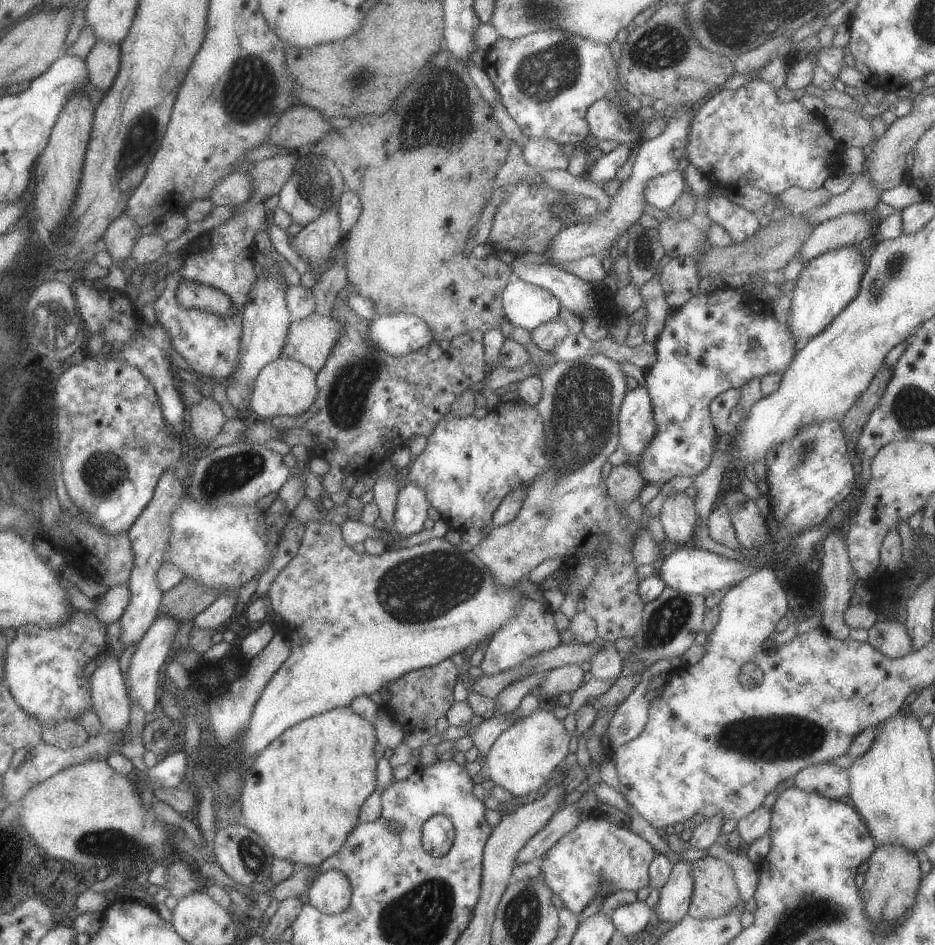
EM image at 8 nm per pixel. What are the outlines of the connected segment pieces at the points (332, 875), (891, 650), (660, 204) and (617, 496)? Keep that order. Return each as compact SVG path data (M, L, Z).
M333 869L319 873L305 892L308 904L326 915L343 912L350 903L350 894L347 877Z
M877 618L866 631L868 634L866 642L871 648L890 659L898 659L911 652L911 641L903 622Z
M669 171L648 180L644 190L644 202L649 208L667 211L675 199L683 192L685 175L679 171Z
M625 462L610 468L604 485L607 496L613 502L624 503L626 506L638 498L639 491L644 487L645 482L641 473L631 463Z

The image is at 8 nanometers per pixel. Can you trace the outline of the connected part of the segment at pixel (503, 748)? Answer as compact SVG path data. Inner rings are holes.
M541 705L495 739L484 760L487 778L513 797L543 791L554 778L554 768L563 766L569 752L567 745L571 735L563 727L562 721L553 717L553 713Z

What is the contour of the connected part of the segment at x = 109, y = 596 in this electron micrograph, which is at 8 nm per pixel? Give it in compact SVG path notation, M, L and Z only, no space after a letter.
M128 583L111 585L106 588L106 593L96 600L97 606L91 612L102 625L109 624L120 618L129 604L130 596Z

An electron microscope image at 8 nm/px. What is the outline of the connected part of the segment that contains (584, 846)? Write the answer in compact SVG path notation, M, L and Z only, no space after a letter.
M594 812L583 816L551 848L537 860L544 883L561 899L562 906L574 915L582 910L598 893L601 881L607 881L612 889L627 889L633 892L648 886L648 866L657 852L650 844L631 832L628 827L618 827Z

